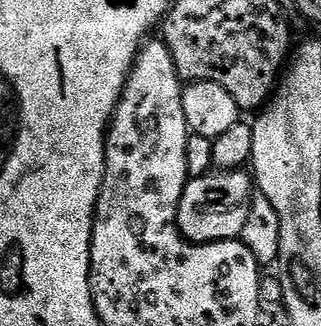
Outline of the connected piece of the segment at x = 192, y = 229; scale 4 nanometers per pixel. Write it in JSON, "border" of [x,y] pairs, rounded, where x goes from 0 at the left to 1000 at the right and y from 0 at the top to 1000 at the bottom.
{"border":[[[676,525],[614,549],[589,549],[567,617],[555,629],[555,690],[573,730],[595,745],[657,752],[679,739],[757,724],[766,675],[785,638],[788,546],[763,525]]]}

